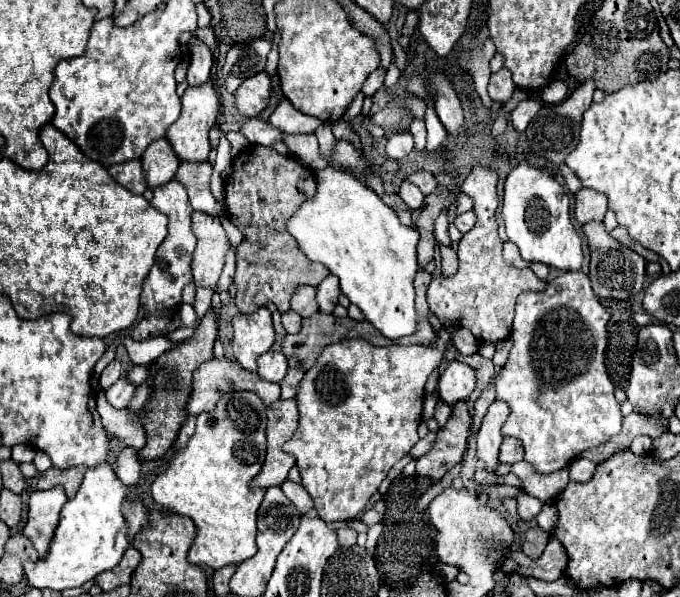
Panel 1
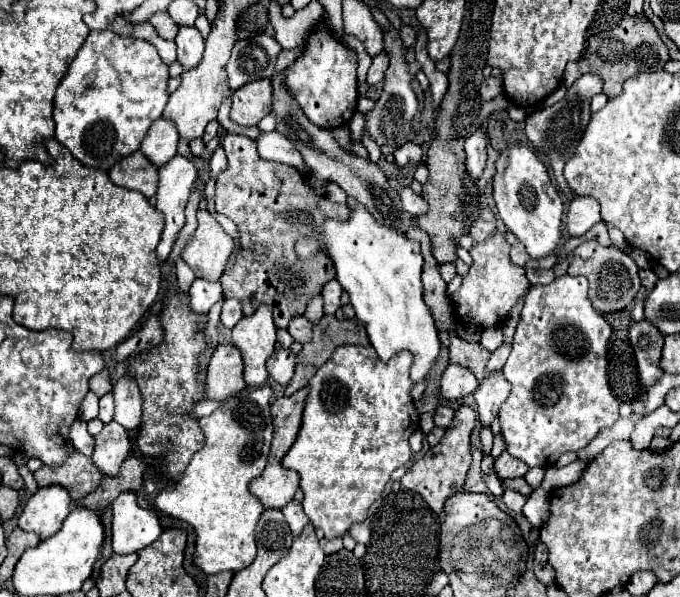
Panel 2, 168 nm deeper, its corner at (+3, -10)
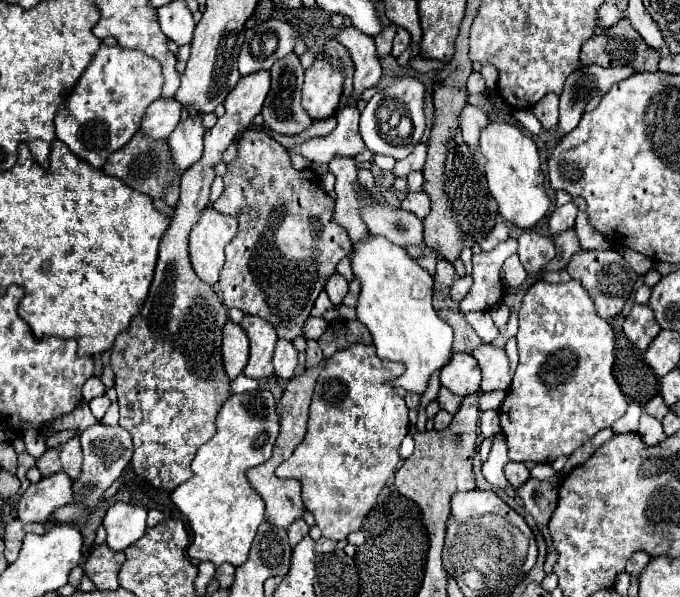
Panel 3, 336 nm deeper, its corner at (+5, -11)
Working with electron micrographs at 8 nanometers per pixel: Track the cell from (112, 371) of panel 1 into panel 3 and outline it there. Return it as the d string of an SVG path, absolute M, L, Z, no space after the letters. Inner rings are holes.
M92 376L92 378L84 384L84 388L82 388L82 396L84 396L86 402L90 402L90 400L96 398L96 396L102 396L104 392L106 392L106 388L104 388L104 384L100 382L100 378L96 378L96 376Z

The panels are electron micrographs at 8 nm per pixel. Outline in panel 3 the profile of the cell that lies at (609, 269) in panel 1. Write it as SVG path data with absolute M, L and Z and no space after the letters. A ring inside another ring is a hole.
M580 250L570 258L566 272L574 280L578 280L584 286L584 290L590 294L600 318L612 318L622 310L638 278L638 274L616 250Z

